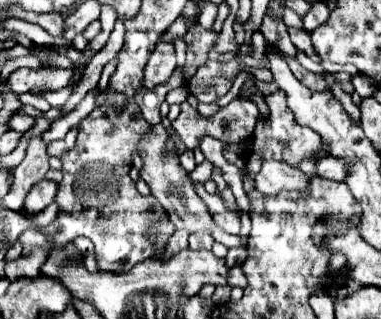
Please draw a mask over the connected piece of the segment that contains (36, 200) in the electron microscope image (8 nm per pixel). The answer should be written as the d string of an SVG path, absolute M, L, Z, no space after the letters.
M47 179L39 181L39 183L33 185L33 189L27 193L23 211L25 211L27 215L37 215L37 213L41 213L43 209L47 209L47 207L53 203L55 193L57 193L57 183L47 181Z

